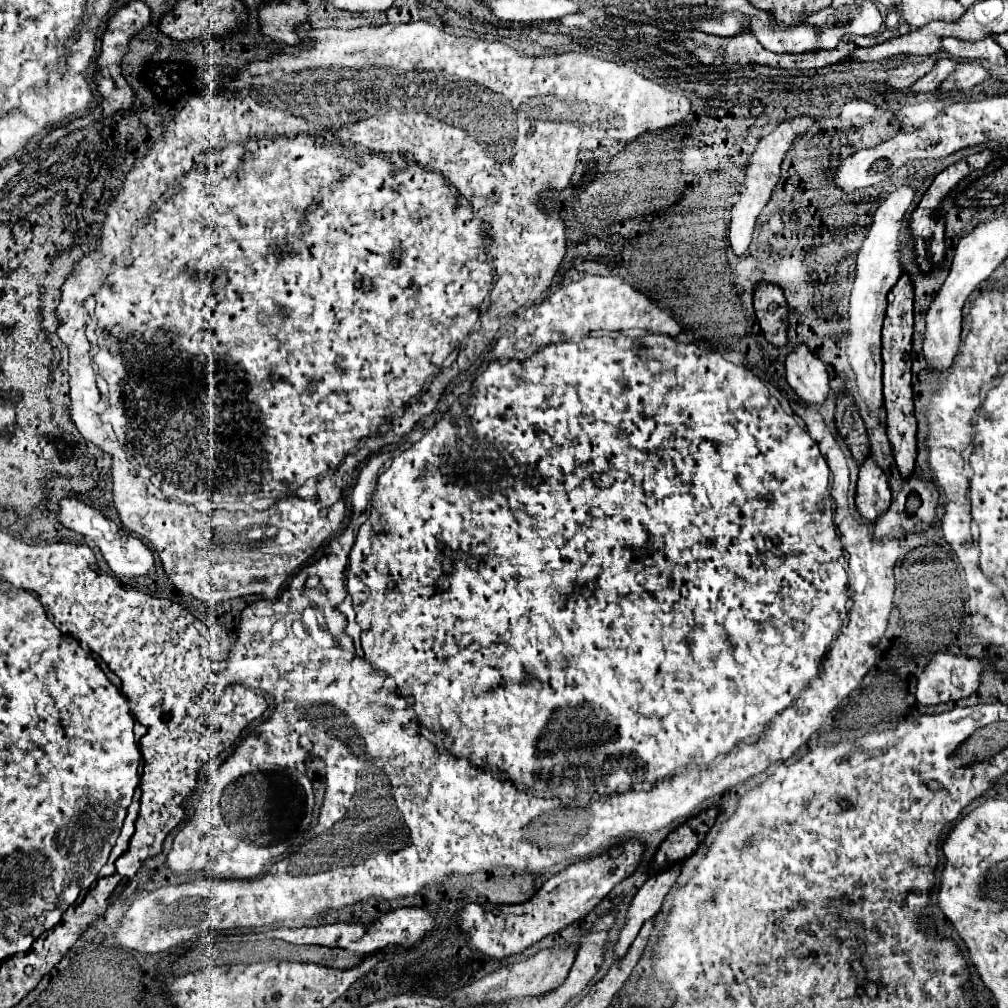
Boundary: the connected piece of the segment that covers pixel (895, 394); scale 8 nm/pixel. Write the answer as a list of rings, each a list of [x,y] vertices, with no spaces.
[[[902,272],[900,280],[888,294],[888,310],[882,328],[882,360],[884,360],[884,406],[886,406],[886,436],[892,446],[892,456],[900,476],[906,480],[914,472],[916,462],[916,418],[912,400],[912,376],[910,376],[910,350],[912,350],[912,298],[914,286],[908,272]]]

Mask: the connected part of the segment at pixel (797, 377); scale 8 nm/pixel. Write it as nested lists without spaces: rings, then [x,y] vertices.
[[[798,346],[786,356],[786,380],[808,406],[822,406],[828,400],[830,384],[826,364],[806,346]]]

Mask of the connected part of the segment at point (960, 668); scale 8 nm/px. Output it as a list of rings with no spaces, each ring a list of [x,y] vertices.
[[[936,654],[918,676],[916,700],[924,706],[968,698],[980,684],[982,664],[970,656]]]

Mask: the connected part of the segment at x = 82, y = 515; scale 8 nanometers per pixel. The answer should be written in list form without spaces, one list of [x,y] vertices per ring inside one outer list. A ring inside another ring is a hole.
[[[64,498],[60,502],[58,518],[66,528],[70,528],[70,530],[82,534],[84,538],[90,538],[92,542],[96,542],[96,546],[100,548],[102,556],[106,558],[110,570],[116,576],[148,576],[150,570],[154,568],[154,552],[140,538],[124,532],[118,524],[114,524],[112,520],[102,516],[98,510],[86,506],[84,502],[80,502],[76,498]]]

